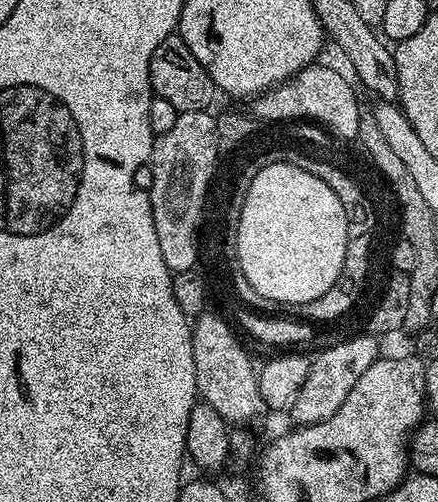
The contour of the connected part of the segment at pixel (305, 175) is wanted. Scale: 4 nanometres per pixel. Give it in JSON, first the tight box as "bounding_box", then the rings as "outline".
{"bounding_box":[237,162,348,304],"outline":[[[278,162],[253,177],[238,220],[237,260],[254,292],[281,304],[322,296],[342,272],[348,240],[342,203],[318,176]]]}

